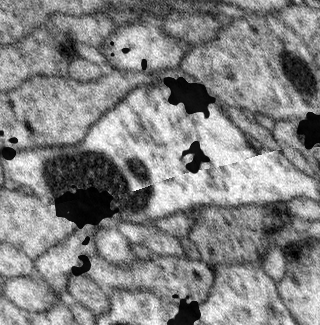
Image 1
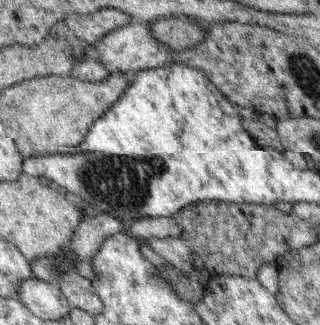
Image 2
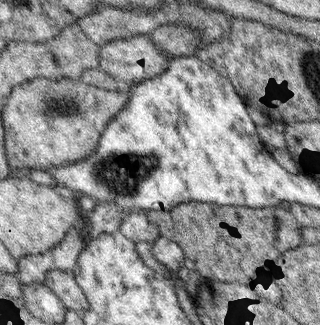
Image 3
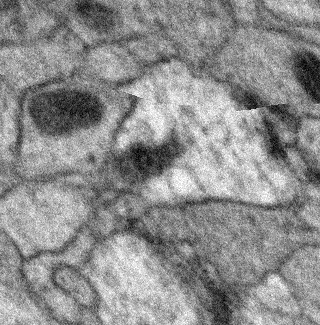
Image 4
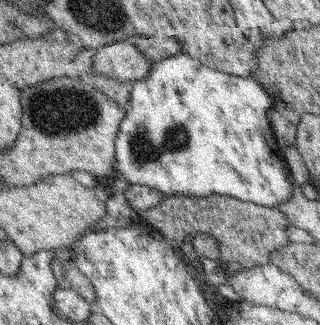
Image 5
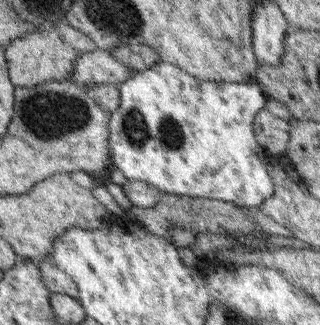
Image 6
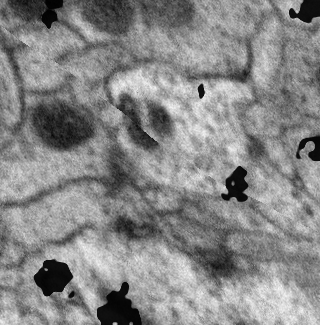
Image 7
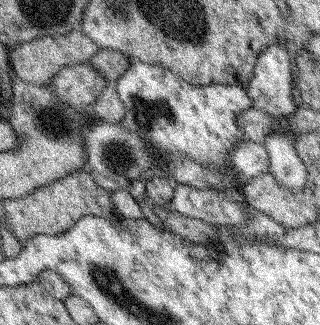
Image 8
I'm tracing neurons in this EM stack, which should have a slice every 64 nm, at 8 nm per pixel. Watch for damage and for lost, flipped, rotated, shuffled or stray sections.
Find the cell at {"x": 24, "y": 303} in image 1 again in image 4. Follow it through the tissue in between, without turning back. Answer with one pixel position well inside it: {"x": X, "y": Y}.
{"x": 60, "y": 305}

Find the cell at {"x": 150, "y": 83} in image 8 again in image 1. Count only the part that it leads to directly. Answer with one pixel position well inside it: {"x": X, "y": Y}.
{"x": 165, "y": 148}

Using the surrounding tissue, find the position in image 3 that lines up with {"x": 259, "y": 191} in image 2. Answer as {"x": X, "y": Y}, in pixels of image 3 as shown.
{"x": 249, "y": 194}

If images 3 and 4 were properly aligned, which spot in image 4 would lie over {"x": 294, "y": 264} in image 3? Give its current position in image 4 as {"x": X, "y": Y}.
{"x": 303, "y": 263}

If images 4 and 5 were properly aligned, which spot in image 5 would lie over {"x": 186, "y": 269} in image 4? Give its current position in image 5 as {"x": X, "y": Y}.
{"x": 186, "y": 266}

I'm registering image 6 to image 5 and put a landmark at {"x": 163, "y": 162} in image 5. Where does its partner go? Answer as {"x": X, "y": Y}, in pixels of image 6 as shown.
{"x": 153, "y": 164}

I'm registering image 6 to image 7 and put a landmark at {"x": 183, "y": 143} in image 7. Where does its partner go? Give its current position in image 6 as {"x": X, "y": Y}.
{"x": 192, "y": 148}

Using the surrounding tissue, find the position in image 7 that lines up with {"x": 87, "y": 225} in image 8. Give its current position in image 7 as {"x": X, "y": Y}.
{"x": 94, "y": 232}

